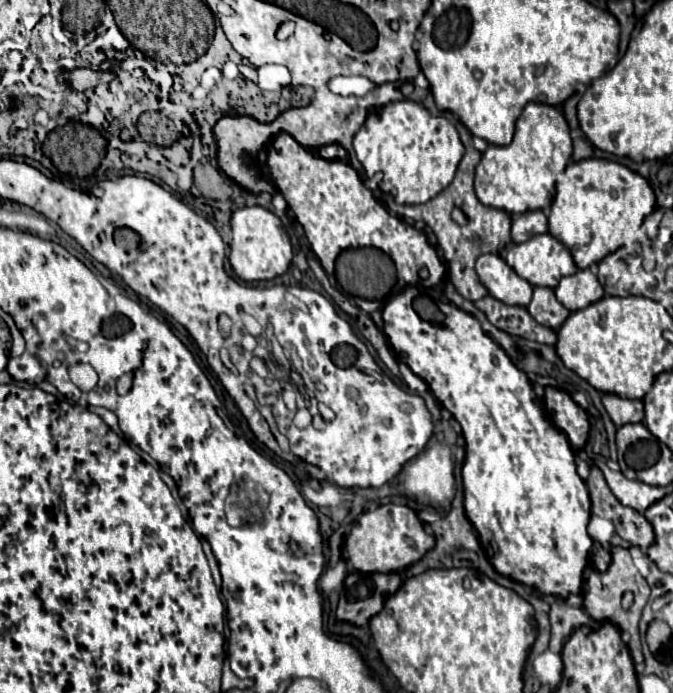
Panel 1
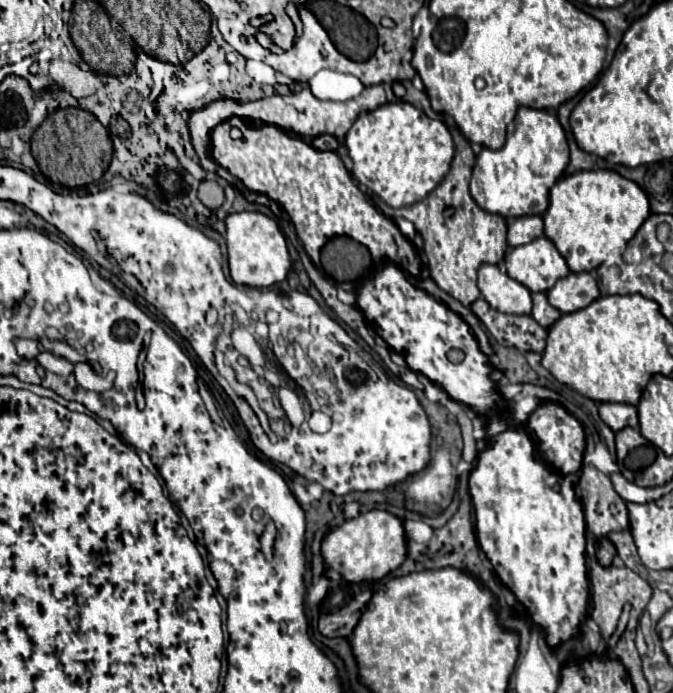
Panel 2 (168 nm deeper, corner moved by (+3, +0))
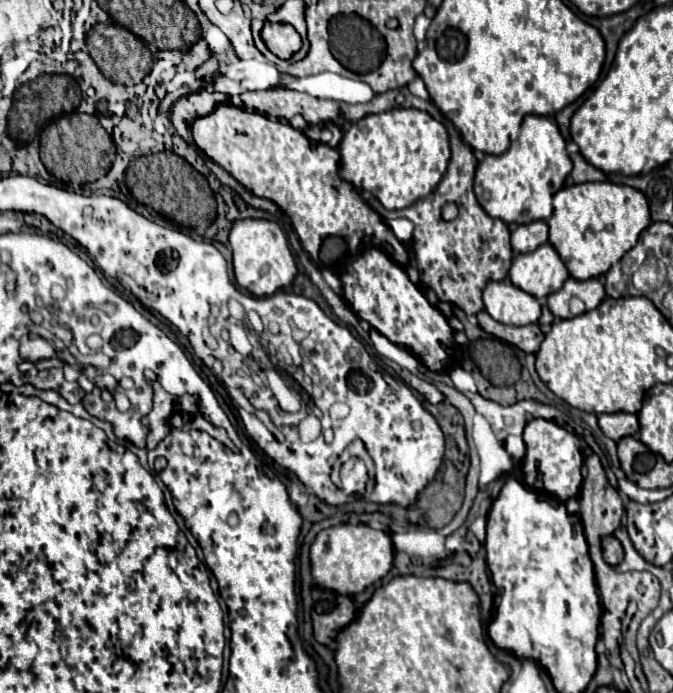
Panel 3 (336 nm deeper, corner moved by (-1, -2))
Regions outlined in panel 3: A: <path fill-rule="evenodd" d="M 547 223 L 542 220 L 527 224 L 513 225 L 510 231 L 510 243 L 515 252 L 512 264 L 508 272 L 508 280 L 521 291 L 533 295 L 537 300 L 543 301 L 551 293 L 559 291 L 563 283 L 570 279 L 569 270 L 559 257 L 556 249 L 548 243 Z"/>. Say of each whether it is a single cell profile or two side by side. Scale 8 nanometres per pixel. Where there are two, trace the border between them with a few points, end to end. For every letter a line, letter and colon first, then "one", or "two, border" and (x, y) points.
A: two, border (547, 243), (544, 242), (528, 252), (515, 254)

